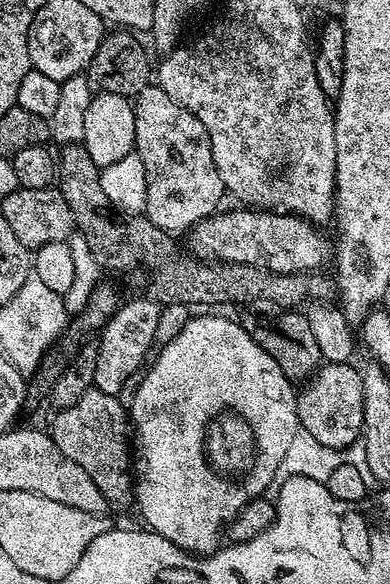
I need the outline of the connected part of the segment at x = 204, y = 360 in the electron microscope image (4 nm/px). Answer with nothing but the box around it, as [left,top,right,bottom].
[130,317,298,555]

